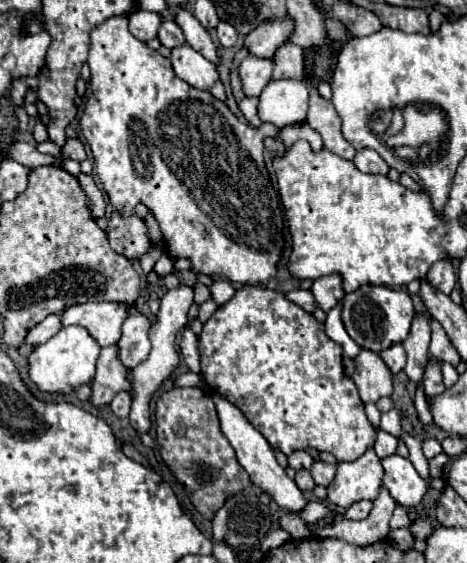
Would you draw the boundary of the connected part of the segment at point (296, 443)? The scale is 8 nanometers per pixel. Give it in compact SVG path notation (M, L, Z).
M242 286L234 298L220 306L204 324L198 334L198 350L202 362L200 376L204 382L238 406L274 450L290 456L294 450L316 448L334 454L338 462L352 462L372 448L376 430L364 412L358 388L352 378L344 374L342 348L324 334L324 324L316 322L314 316L298 304L288 302L284 294L268 288Z

